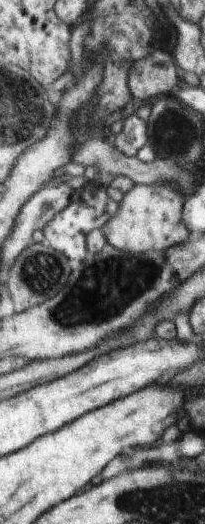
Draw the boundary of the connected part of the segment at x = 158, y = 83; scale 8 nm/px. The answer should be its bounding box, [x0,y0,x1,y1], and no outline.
[130,49,177,102]

